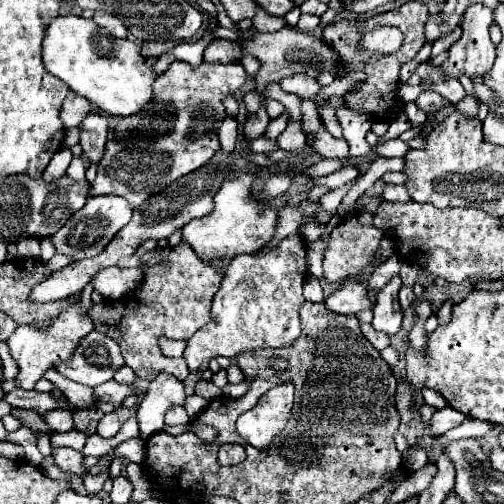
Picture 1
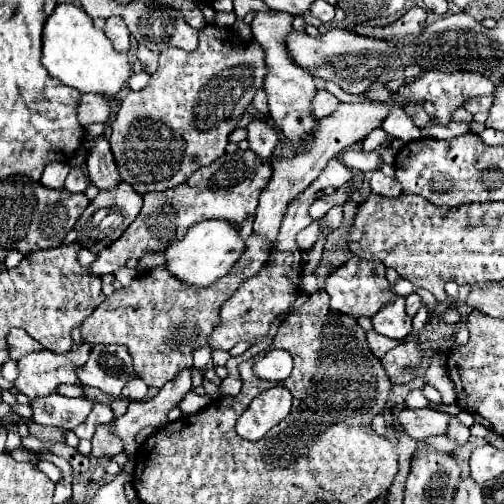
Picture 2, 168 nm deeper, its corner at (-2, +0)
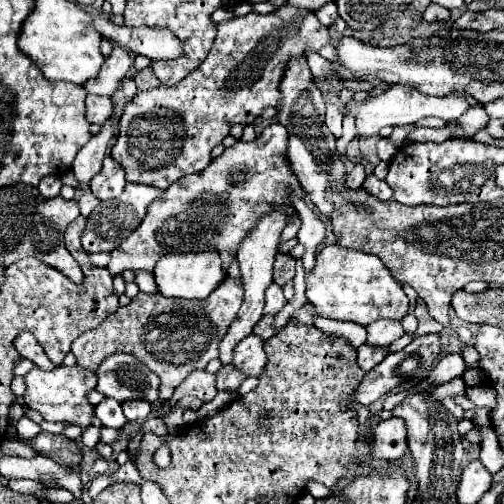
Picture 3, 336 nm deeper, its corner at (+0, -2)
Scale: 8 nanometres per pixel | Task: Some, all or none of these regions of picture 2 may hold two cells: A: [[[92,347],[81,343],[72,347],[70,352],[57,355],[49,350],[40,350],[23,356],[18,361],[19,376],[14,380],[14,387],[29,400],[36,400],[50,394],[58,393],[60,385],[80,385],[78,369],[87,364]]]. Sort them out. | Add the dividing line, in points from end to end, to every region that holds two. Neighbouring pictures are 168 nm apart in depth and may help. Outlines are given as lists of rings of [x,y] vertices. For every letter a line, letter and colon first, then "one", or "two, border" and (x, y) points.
A: one

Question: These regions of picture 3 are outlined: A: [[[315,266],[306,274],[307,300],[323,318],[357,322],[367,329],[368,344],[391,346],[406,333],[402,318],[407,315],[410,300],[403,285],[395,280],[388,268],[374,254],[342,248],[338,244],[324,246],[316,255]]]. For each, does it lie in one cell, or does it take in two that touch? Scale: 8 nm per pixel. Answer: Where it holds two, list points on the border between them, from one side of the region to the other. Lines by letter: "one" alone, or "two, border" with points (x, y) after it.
A: two, border (400, 320), (381, 317), (366, 327)

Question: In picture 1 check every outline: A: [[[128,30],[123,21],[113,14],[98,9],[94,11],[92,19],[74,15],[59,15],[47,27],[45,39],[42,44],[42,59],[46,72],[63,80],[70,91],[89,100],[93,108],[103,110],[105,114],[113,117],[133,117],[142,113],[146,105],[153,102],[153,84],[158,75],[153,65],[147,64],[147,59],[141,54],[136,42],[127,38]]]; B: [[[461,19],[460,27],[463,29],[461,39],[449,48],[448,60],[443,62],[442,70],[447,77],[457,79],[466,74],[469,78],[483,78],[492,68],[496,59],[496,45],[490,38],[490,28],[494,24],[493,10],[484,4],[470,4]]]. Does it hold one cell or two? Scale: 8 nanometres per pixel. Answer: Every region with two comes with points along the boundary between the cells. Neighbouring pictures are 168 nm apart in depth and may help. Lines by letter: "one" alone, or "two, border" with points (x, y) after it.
A: two, border (91, 19), (113, 35), (126, 37)
B: one

